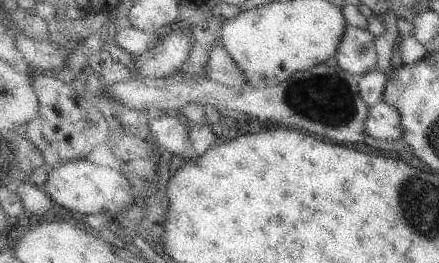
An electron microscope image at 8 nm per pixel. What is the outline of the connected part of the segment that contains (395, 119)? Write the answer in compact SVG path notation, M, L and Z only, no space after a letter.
M383 100L371 106L367 118L367 134L377 140L390 141L403 138L405 132L401 126L399 110Z

